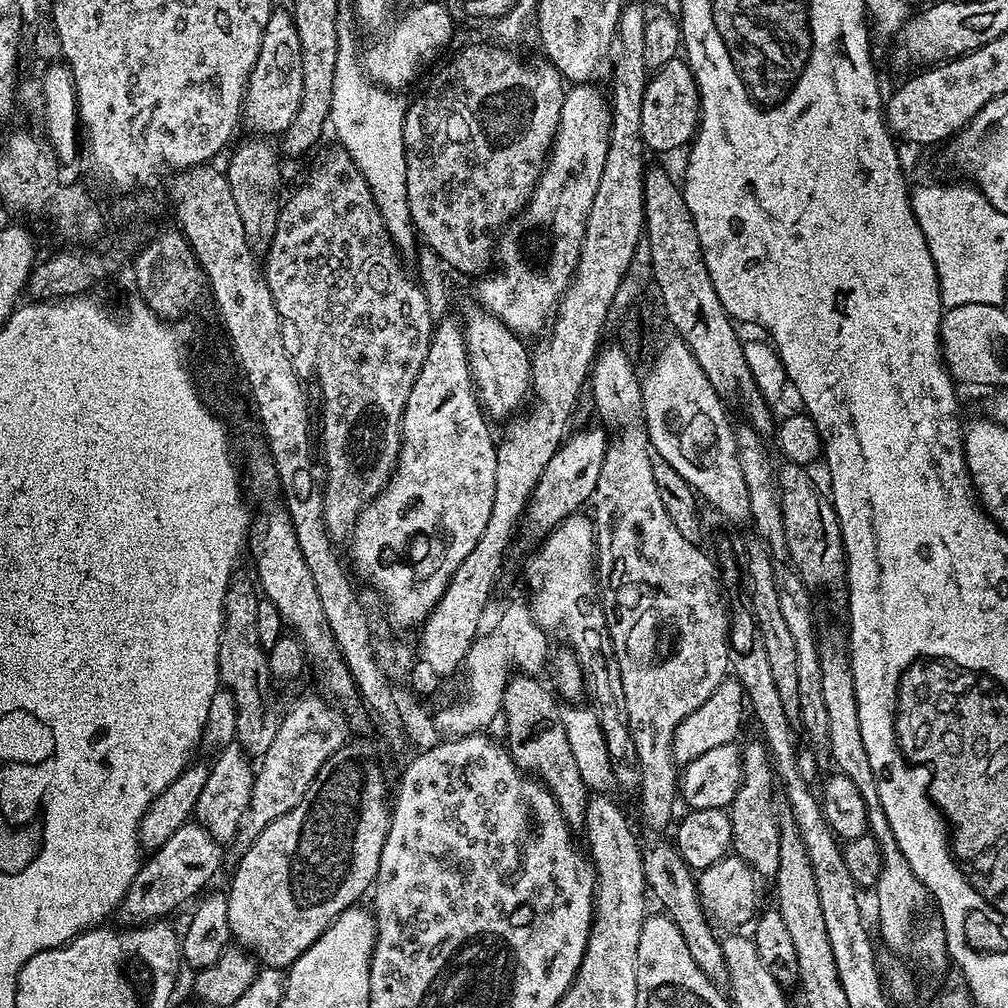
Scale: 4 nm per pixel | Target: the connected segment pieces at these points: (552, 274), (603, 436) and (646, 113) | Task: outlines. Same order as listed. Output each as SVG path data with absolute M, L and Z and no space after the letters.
M576 82L565 91L552 151L528 206L499 233L494 256L504 272L485 275L476 288L475 299L480 307L495 314L521 338L539 337L545 331L576 273L584 223L588 221L590 206L594 206L598 182L602 182L612 126L609 97L605 93L603 96L596 86L592 82Z
M584 428L581 432L574 432L561 443L554 458L546 462L546 470L532 491L526 509L526 524L528 520L528 528L536 538L547 536L567 516L579 513L583 509L580 507L587 505L596 495L598 474L602 474L602 462L610 443L609 433L604 433L600 428Z
M687 59L666 62L651 73L642 98L642 138L645 149L652 152L672 152L691 145L700 127L700 95Z

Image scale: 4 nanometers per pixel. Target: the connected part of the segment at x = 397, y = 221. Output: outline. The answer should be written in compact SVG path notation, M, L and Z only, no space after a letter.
M339 21L339 50L336 60L329 125L334 128L337 143L347 150L351 160L366 178L378 206L387 233L402 256L413 257L418 249L418 234L410 214L406 194L405 110L407 99L367 76L360 61L360 45L350 23Z

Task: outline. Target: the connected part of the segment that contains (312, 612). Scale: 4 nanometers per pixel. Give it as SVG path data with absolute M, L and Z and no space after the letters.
M276 502L265 512L255 513L250 525L250 556L251 552L256 559L256 576L264 591L261 592L263 599L274 602L274 606L278 607L285 625L295 631L302 641L307 661L311 665L320 664L322 682L330 692L328 694L335 699L355 699L358 694L356 683L341 658L340 648L322 610L322 601L318 598L318 586L314 586L314 577L306 566L306 558L302 558L302 550L298 550L298 538L294 536L294 526L283 503Z

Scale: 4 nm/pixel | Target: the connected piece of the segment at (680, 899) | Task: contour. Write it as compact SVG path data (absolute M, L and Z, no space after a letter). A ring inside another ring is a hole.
M656 838L652 845L643 849L644 854L644 882L645 885L656 895L656 900L661 904L663 911L678 926L678 934L690 946L690 958L698 962L698 966L707 976L717 982L728 979L728 966L724 961L721 937L716 936L717 929L709 920L700 901L700 886L697 873L680 857L680 851L675 843L668 844L664 838ZM716 931L716 932L715 932Z

